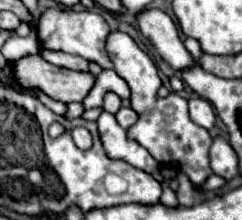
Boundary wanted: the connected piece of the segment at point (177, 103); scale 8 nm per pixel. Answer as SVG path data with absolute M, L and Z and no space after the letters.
M111 33L107 37L107 53L113 61L113 71L127 81L129 91L131 91L131 109L139 115L137 123L127 129L129 137L135 139L139 145L143 145L151 157L159 165L175 167L183 171L191 183L201 185L213 171L209 167L209 147L213 143L211 135L207 129L195 125L189 119L187 113L187 99L183 99L178 93L173 91L167 97L159 97L157 91L161 87L161 79L157 75L157 67L149 59L145 51L137 47L137 43L127 35L127 33Z

